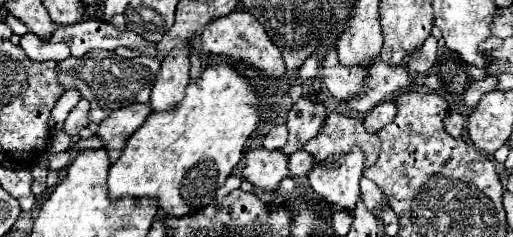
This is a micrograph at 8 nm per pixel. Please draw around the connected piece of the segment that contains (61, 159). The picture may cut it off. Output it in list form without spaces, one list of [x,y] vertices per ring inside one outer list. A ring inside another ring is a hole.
[[[64,151],[64,153],[50,153],[48,159],[50,159],[50,169],[66,169],[70,165],[70,161],[72,161],[68,151]]]

